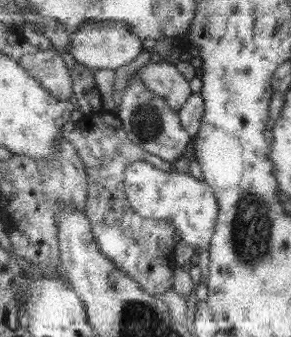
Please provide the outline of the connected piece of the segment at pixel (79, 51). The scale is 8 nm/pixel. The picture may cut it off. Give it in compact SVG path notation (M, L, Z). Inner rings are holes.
M88 21L84 22L77 32L71 34L69 53L76 62L87 68L119 70L130 66L134 61L143 60L142 38L134 33L126 21Z

